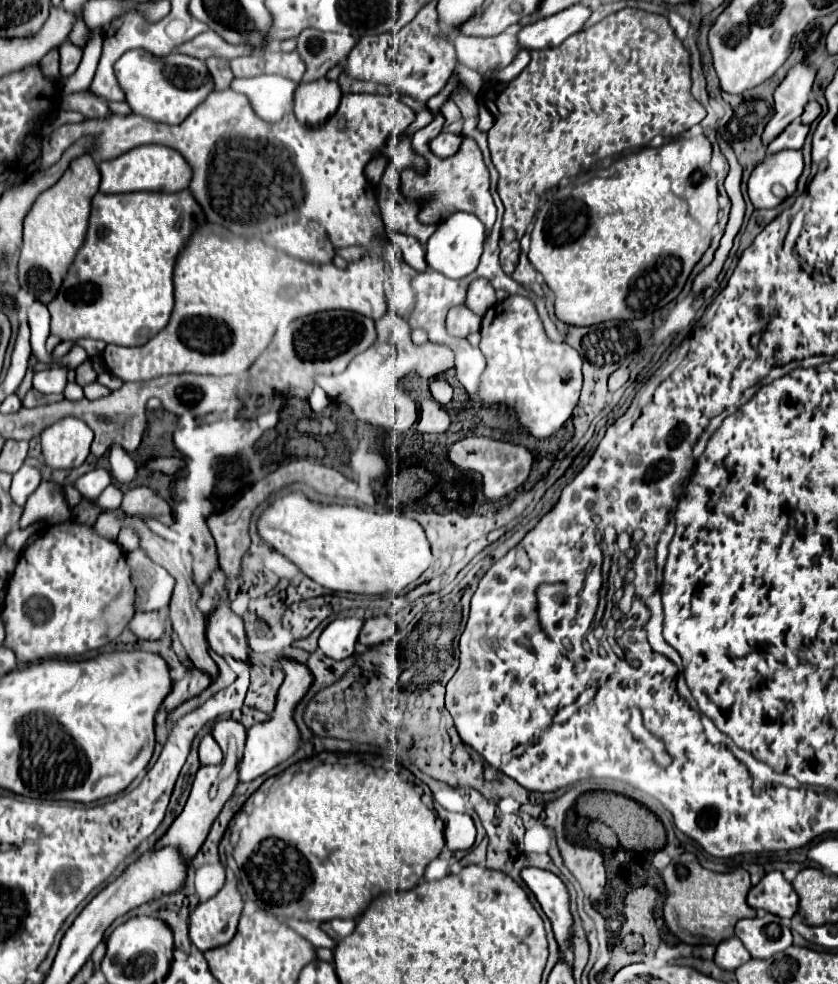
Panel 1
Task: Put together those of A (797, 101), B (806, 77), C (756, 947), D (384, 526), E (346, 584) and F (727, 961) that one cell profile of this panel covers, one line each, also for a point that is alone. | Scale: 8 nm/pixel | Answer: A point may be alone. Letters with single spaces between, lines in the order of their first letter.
A B
C
D E
F

